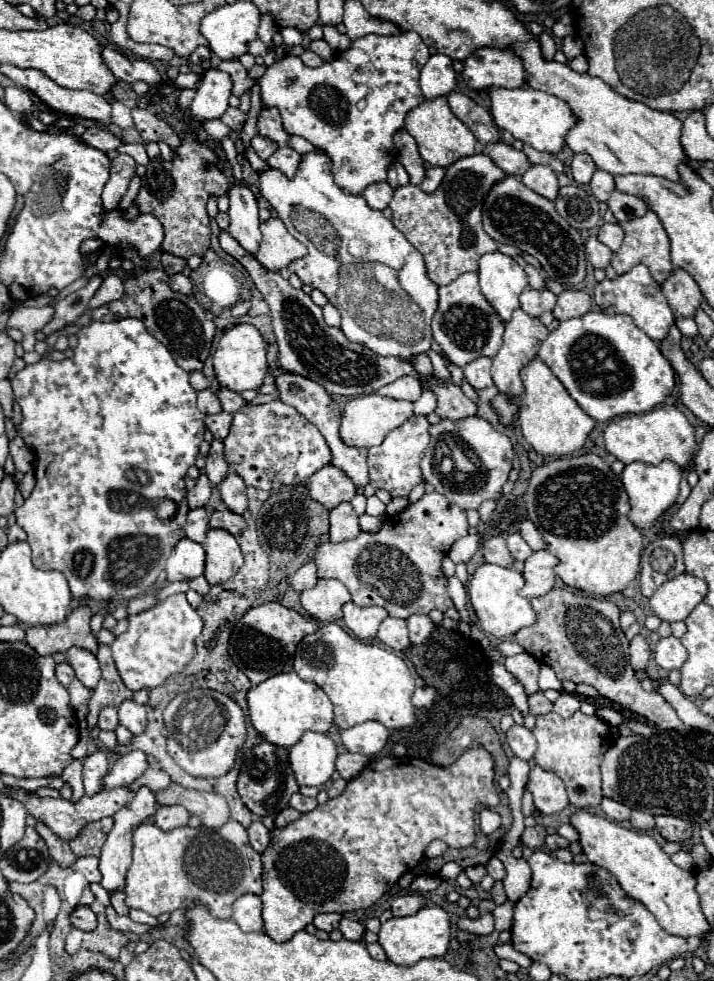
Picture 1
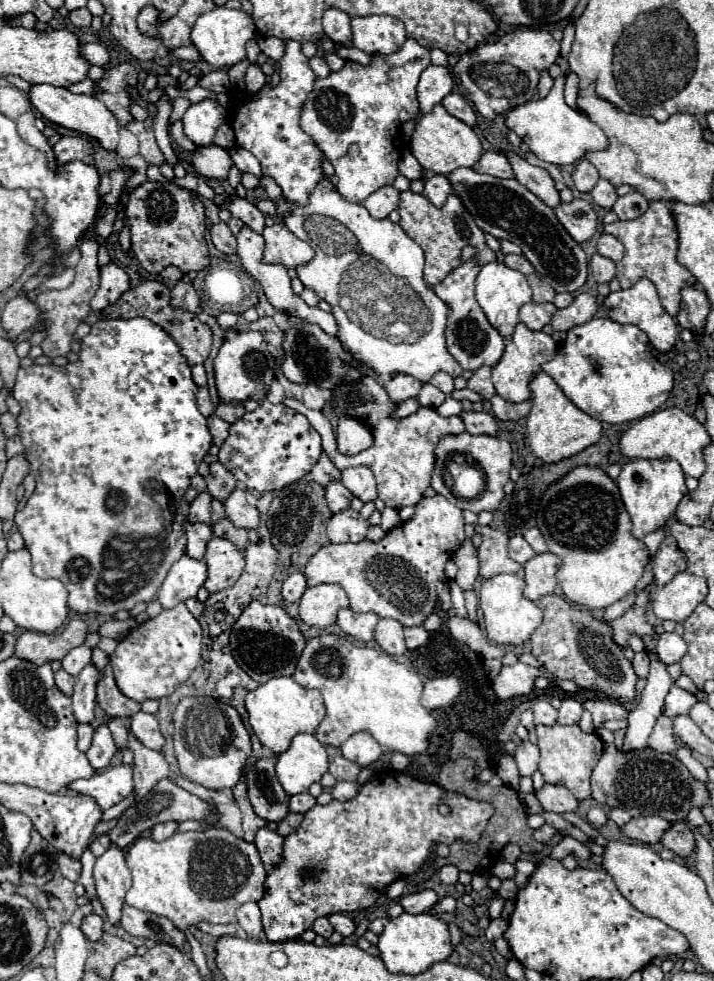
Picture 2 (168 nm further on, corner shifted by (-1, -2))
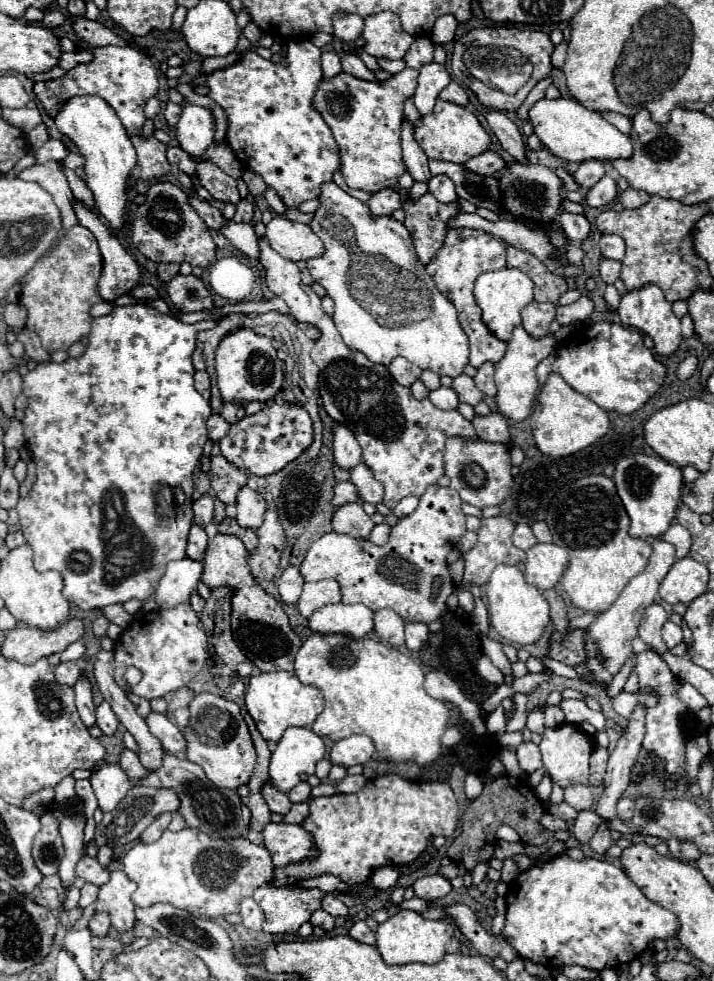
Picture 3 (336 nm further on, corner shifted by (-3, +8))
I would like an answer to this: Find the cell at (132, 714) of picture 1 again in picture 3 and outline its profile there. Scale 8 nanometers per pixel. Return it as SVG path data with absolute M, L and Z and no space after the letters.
M151 711L145 717L145 723L147 723L149 731L163 743L167 753L181 753L181 751L185 751L185 737L183 737L183 733L167 719L167 715Z

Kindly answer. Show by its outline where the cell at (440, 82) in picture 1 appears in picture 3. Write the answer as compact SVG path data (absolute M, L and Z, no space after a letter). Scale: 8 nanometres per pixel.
M427 63L421 67L419 71L419 85L417 85L417 91L415 91L415 105L419 109L421 115L427 115L431 113L431 109L435 107L435 101L437 101L437 95L451 83L451 77L445 69L445 65L441 63Z

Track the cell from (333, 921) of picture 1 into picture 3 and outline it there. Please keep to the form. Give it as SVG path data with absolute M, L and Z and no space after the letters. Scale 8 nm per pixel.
M319 909L319 911L315 911L313 915L311 915L311 919L309 919L313 925L317 925L317 927L323 927L325 931L331 931L333 929L333 917L327 913L327 911L323 911L323 909Z

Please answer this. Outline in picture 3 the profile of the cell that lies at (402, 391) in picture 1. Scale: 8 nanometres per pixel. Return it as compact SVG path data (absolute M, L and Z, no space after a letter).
M397 357L389 367L389 373L393 375L393 379L399 383L399 385L403 385L403 387L409 387L413 381L417 381L419 379L419 375L421 375L421 369L417 367L417 365L413 365L413 363L409 363L407 359L403 359L403 357Z

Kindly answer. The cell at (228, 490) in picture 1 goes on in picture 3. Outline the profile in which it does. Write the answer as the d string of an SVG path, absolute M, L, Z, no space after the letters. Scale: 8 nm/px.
M243 487L239 493L237 493L237 523L241 527L249 527L249 529L257 529L261 523L263 523L263 515L265 515L265 509L267 509L267 503L263 499L261 493L249 489L249 487Z

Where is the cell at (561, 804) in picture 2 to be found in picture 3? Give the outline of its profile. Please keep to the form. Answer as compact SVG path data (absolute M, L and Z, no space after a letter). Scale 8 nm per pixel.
M569 785L563 789L565 791L565 801L575 807L577 811L585 811L591 809L593 805L593 795L589 791L587 785Z

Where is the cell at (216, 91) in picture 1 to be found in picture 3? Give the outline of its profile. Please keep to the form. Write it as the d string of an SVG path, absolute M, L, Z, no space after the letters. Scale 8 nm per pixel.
M187 103L177 123L177 139L189 155L201 155L215 137L215 117L207 107Z

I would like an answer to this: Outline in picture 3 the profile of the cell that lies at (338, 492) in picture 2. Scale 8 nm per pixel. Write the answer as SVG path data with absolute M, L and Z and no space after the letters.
M341 481L341 483L335 485L335 497L333 497L335 507L357 501L357 499L359 499L359 495L357 495L357 489L355 489L355 485L351 481Z

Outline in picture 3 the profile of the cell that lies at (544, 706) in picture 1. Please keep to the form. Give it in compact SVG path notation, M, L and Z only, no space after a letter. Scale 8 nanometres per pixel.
M545 705L543 715L545 715L547 727L559 727L561 723L565 723L565 717L563 717L563 711L559 709L559 705Z

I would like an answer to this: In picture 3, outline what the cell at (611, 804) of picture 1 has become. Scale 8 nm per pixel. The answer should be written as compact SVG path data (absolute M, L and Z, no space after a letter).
M619 799L619 803L617 803L617 815L623 821L629 821L633 817L633 799Z

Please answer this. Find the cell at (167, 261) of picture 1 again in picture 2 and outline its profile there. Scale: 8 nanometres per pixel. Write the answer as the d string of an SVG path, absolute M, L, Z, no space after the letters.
M167 267L167 269L161 271L161 279L163 279L163 283L165 283L169 289L173 289L175 283L177 283L181 277L183 277L183 273L181 273L177 267Z

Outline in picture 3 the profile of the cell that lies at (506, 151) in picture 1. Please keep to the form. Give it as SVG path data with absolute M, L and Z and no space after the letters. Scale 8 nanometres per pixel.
M485 151L485 153L477 155L477 157L473 157L471 161L467 161L465 167L479 173L479 175L497 175L507 167L507 163L501 159L499 153Z

